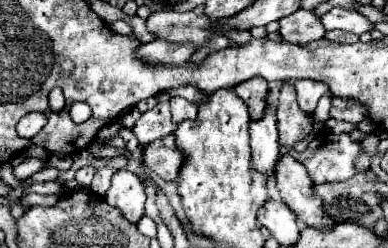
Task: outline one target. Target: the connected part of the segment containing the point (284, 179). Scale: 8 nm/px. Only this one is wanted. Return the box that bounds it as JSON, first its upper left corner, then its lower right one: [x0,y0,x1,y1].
[274,153,334,229]

